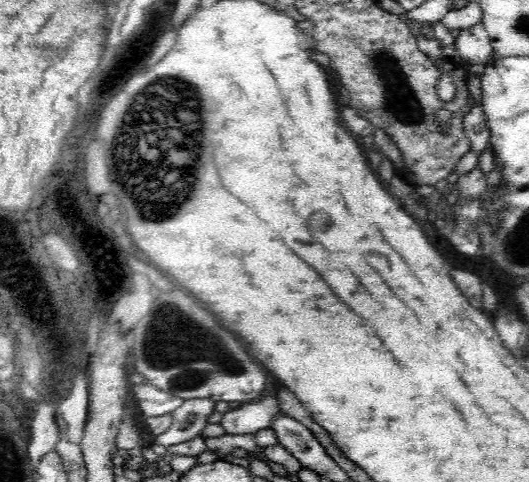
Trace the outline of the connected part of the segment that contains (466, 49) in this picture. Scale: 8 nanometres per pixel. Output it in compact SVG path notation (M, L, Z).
M483 23L462 29L454 42L459 55L470 64L488 66L494 61L494 52L489 34Z

